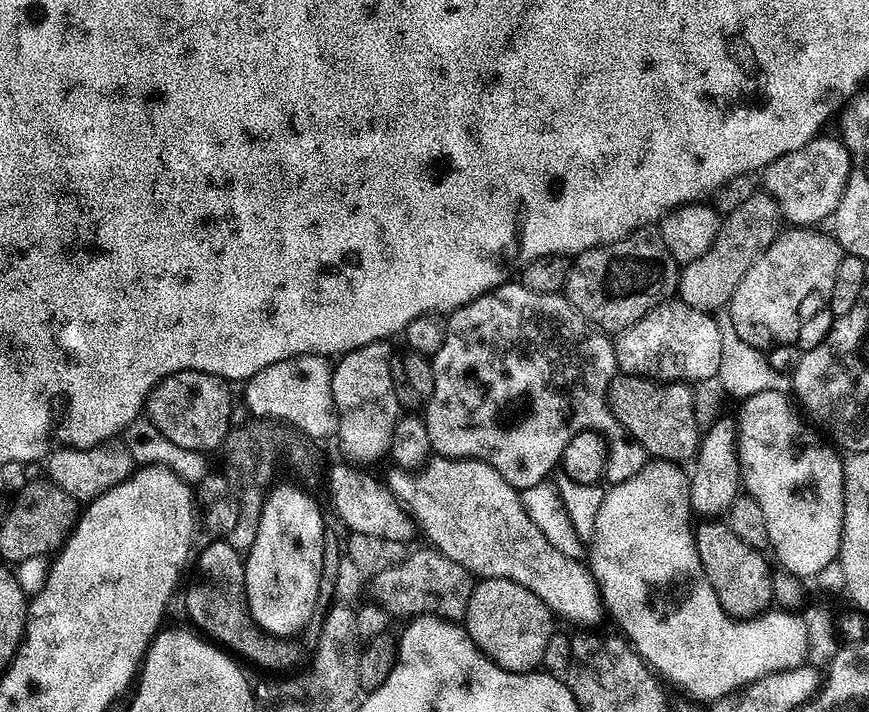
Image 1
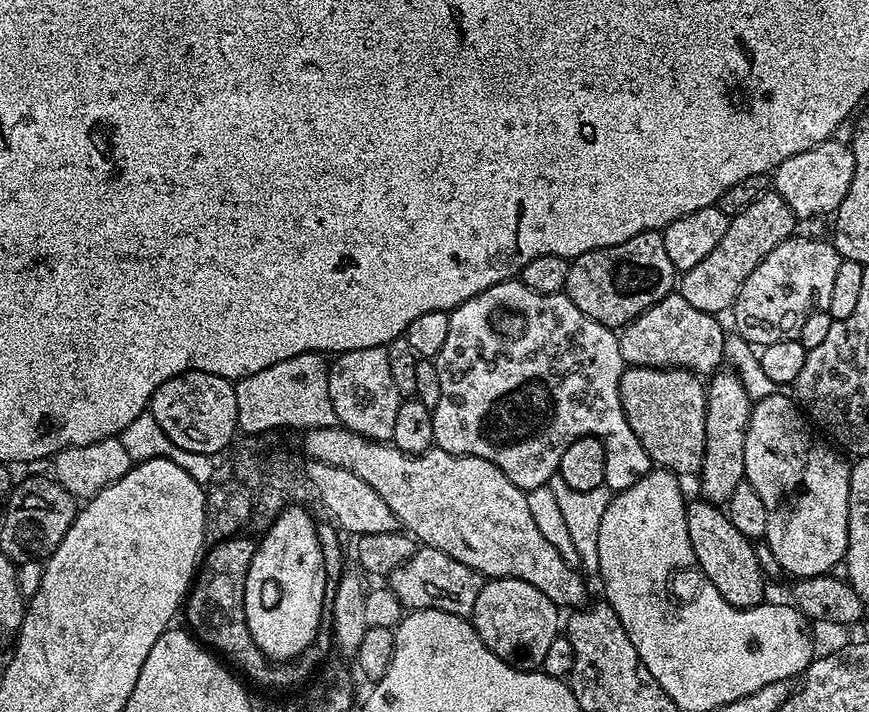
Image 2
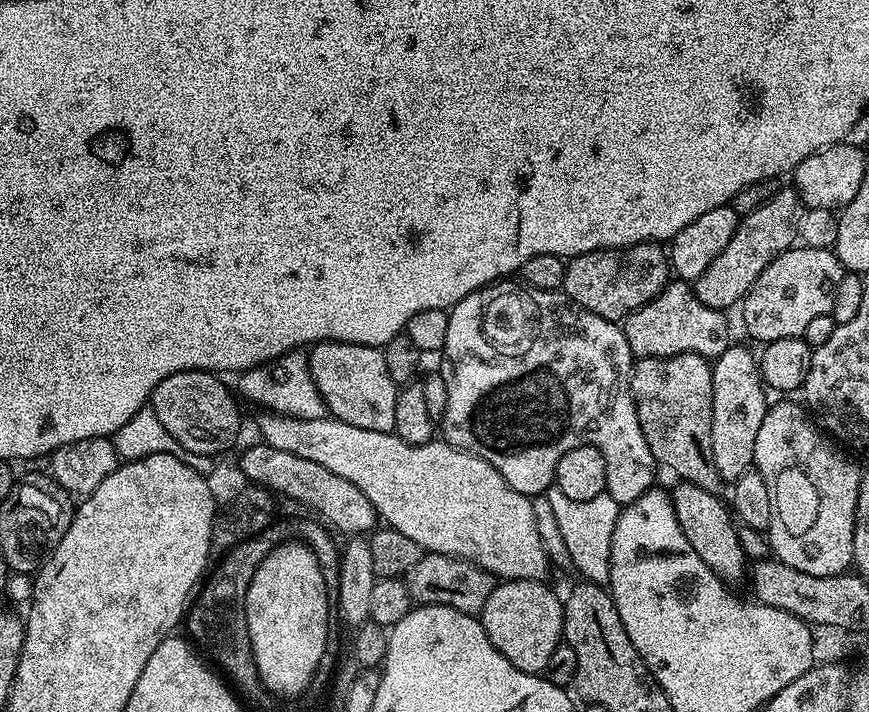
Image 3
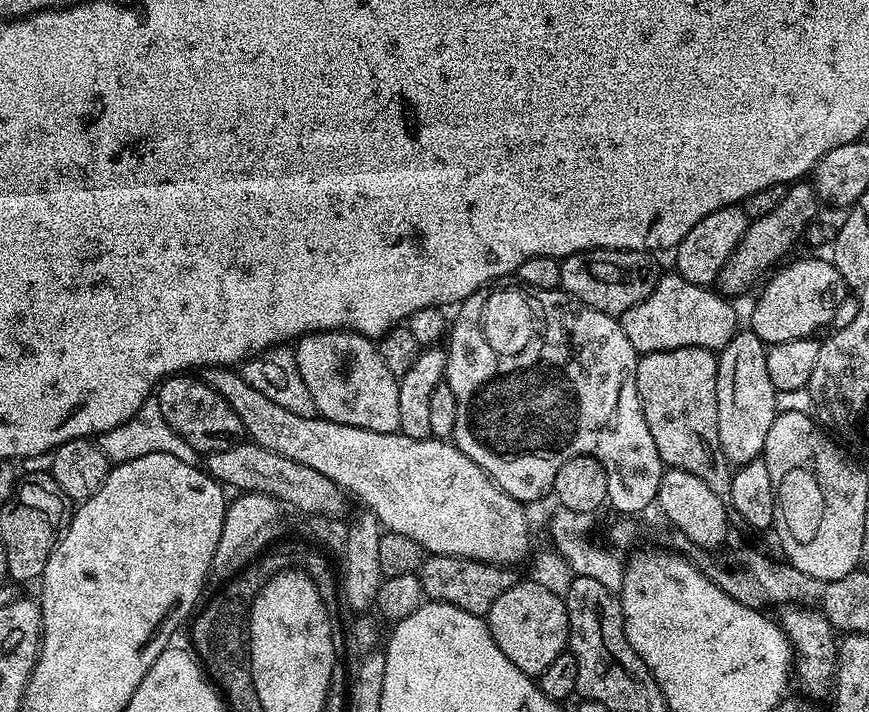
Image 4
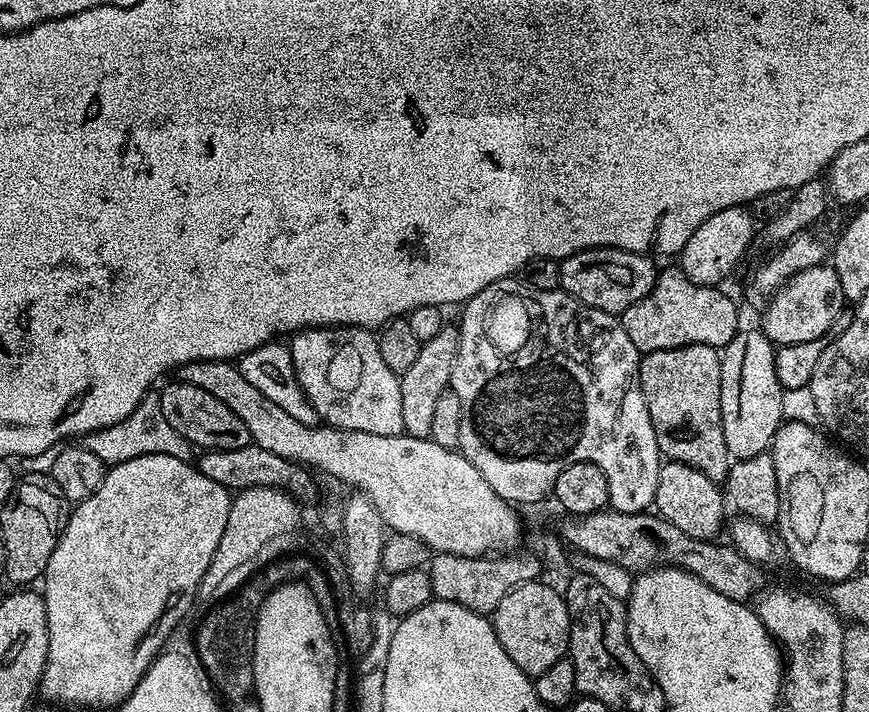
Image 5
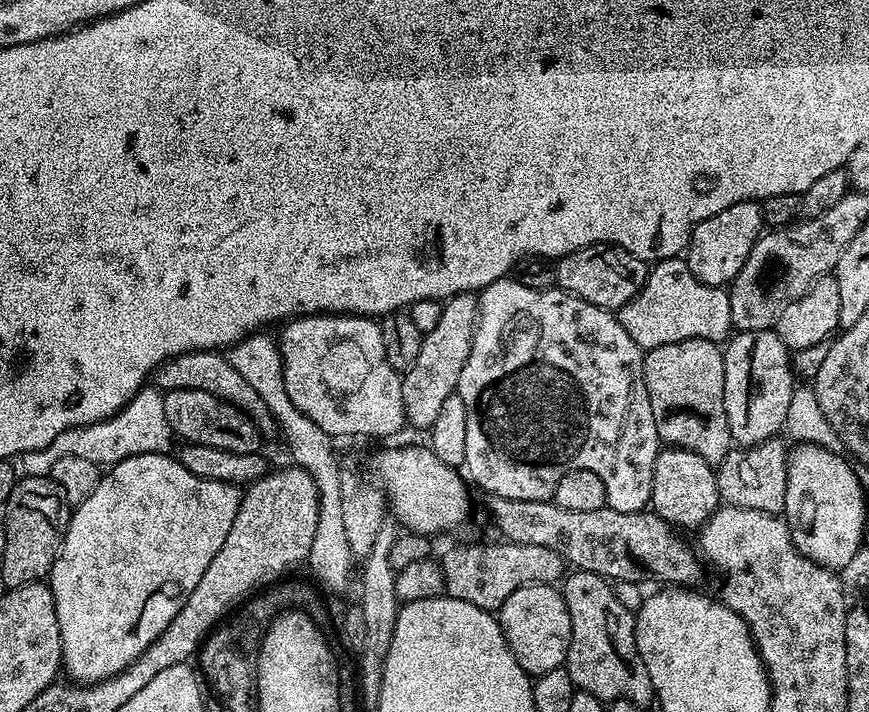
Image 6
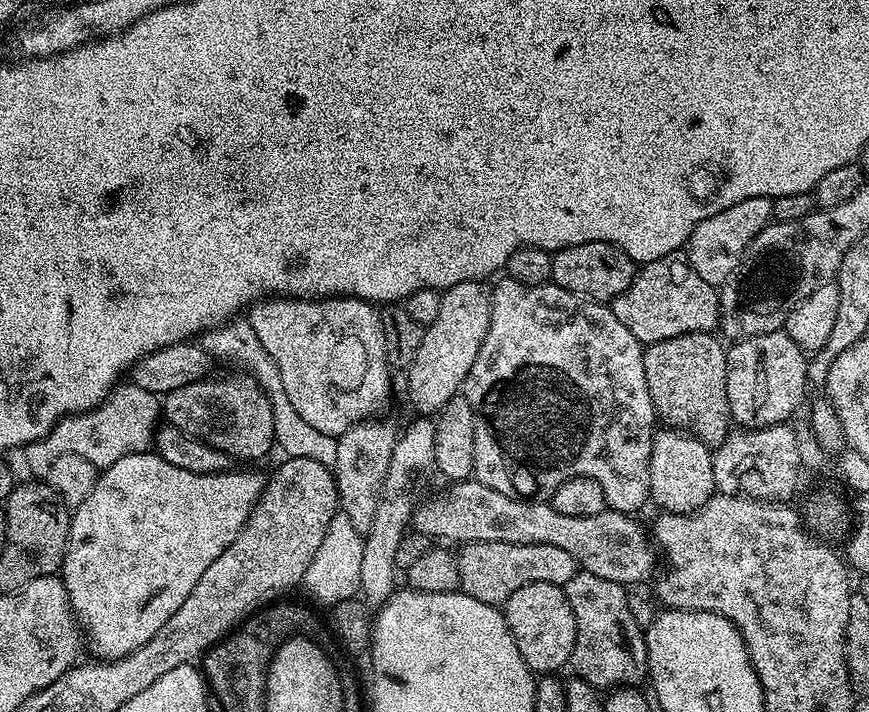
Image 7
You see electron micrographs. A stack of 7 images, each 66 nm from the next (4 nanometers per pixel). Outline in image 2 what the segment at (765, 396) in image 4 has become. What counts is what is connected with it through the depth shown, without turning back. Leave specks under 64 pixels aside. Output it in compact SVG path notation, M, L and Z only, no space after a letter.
M732 370L717 371L707 381L706 391L708 421L706 450L698 473L699 495L710 504L724 506L727 505L730 494L734 494L734 490L738 490L738 486L744 480L744 439L754 400L748 396L742 380Z

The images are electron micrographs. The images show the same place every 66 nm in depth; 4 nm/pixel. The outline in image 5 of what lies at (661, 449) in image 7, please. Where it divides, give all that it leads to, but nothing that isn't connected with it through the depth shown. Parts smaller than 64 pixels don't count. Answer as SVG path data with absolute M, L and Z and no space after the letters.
M668 462L658 474L658 494L656 495L655 511L663 519L668 520L682 534L690 534L695 540L715 541L724 524L724 508L726 496L717 481L706 478L702 470L694 470L685 464Z

